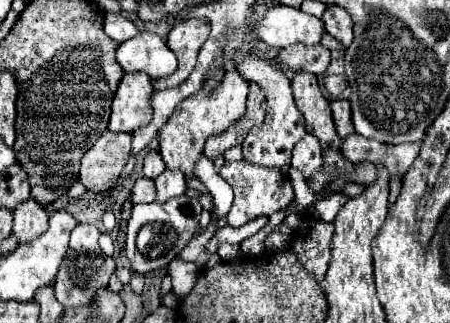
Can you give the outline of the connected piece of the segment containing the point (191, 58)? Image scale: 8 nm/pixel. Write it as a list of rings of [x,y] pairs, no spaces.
[[[185,19],[185,21],[179,21],[171,29],[167,41],[175,43],[175,55],[177,55],[179,67],[173,75],[169,75],[165,79],[157,79],[153,83],[155,91],[179,87],[191,75],[191,71],[197,63],[199,49],[207,41],[207,37],[209,37],[209,21],[207,19]]]

